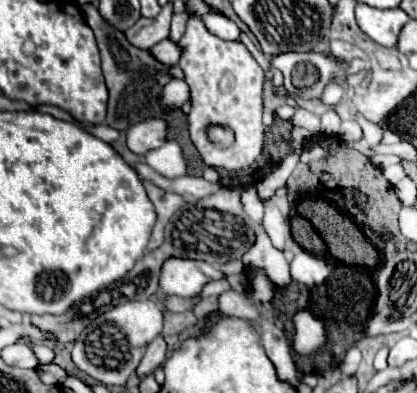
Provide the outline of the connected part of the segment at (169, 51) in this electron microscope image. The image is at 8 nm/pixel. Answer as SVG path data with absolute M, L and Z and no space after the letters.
M164 39L164 41L156 43L156 47L152 47L150 53L152 53L152 57L154 57L156 61L160 61L160 63L164 63L164 65L176 65L178 59L180 59L180 49L178 49L176 43L170 41L170 39Z

